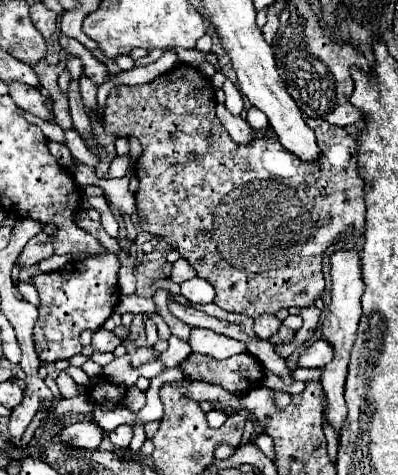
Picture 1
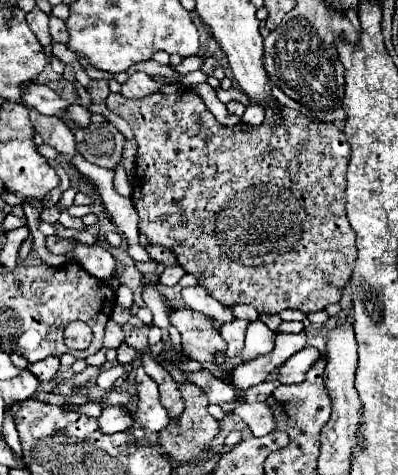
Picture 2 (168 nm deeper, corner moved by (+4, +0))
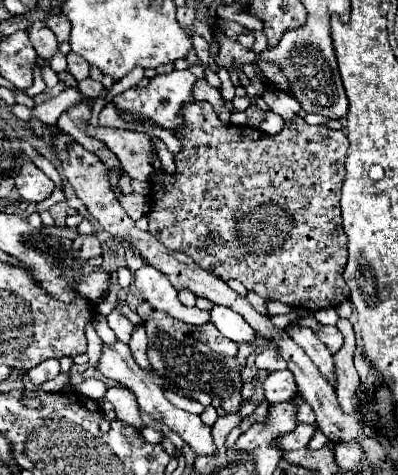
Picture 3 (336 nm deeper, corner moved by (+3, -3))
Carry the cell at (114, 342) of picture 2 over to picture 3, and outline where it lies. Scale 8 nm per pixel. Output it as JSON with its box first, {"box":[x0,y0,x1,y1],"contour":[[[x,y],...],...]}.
{"box":[108,311,134,343],"contour":[[[112,311],[112,313],[108,315],[108,325],[110,325],[110,329],[116,333],[118,341],[122,341],[122,343],[128,343],[128,341],[130,341],[130,333],[132,333],[134,325],[132,325],[120,311]]]}

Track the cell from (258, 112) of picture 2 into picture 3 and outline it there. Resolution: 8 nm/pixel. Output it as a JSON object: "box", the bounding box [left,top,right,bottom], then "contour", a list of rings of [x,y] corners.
{"box":[260,111,284,135],"contour":[[[268,111],[268,113],[266,113],[266,121],[262,121],[260,129],[262,129],[264,133],[274,133],[274,135],[278,135],[278,133],[282,131],[282,125],[284,125],[284,119],[282,119],[280,115]]]}

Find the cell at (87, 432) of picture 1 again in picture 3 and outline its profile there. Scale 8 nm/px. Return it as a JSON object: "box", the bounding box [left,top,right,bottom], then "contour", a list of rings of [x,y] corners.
{"box":[106,387,144,429],"contour":[[[112,387],[112,389],[108,389],[106,399],[114,405],[114,411],[116,411],[116,415],[118,415],[120,421],[124,421],[126,425],[136,427],[136,429],[140,429],[144,425],[142,417],[140,417],[138,403],[136,403],[136,397],[132,395],[130,389]]]}

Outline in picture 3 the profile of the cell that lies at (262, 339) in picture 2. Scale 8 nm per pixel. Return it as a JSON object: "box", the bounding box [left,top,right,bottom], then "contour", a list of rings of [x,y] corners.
{"box":[256,349,286,373],"contour":[[[266,349],[266,351],[262,351],[262,353],[256,357],[256,367],[272,373],[272,371],[282,371],[282,369],[286,369],[286,361],[278,355],[276,349]]]}

